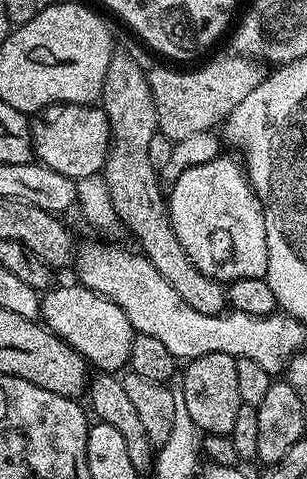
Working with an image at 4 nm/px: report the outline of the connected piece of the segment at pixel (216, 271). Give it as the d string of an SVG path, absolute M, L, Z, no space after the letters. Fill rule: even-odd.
M219 153L215 159L204 161L202 165L192 165L188 169L184 169L184 173L180 173L178 179L173 180L171 189L168 191L168 214L170 216L170 224L176 233L176 241L180 241L180 245L184 245L184 253L188 253L188 257L192 257L192 265L196 265L196 269L200 269L202 275L207 275L213 279L217 279L223 285L229 285L235 279L243 279L244 277L256 277L257 279L265 279L266 270L268 269L268 241L266 240L266 222L264 221L264 213L262 212L262 203L258 200L258 194L254 191L254 187L246 178L246 169L241 162L238 163L234 159L229 159L226 153Z

